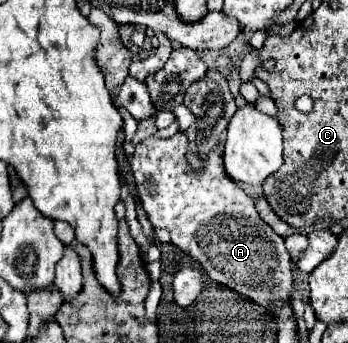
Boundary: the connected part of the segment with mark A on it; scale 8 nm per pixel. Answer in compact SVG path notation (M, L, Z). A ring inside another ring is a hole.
M174 134L168 140L150 136L142 140L134 154L128 156L128 162L132 166L132 174L136 180L136 192L142 200L142 208L148 214L148 220L154 228L168 228L172 234L172 244L178 246L182 252L190 254L204 272L218 284L224 284L232 288L234 292L248 296L256 304L264 306L272 312L274 306L280 306L290 300L292 296L292 272L290 272L290 256L284 248L284 238L278 236L256 212L254 200L242 190L240 184L230 180L230 176L224 172L222 164L222 148L216 146L212 152L208 152L208 158L202 162L202 170L194 170L188 160L188 140L184 134Z

